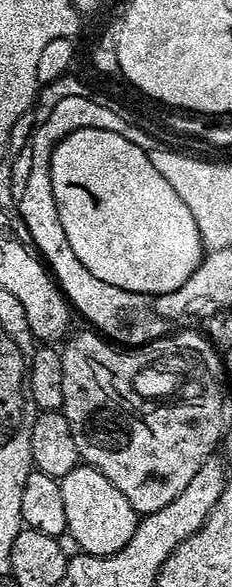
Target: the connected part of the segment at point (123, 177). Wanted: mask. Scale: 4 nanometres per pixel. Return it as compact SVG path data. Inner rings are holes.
M75 131L55 148L51 180L63 232L91 276L136 294L164 296L175 292L196 272L203 257L199 228L187 204L175 196L175 188L151 164L148 150L129 143L117 132Z

